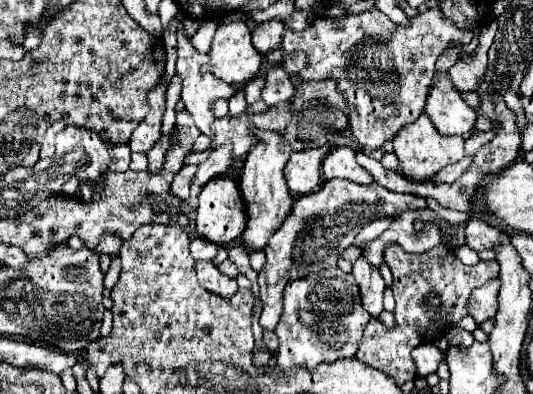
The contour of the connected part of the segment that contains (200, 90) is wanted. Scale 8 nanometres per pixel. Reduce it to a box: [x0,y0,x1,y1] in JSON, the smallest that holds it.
[176,22,236,138]

